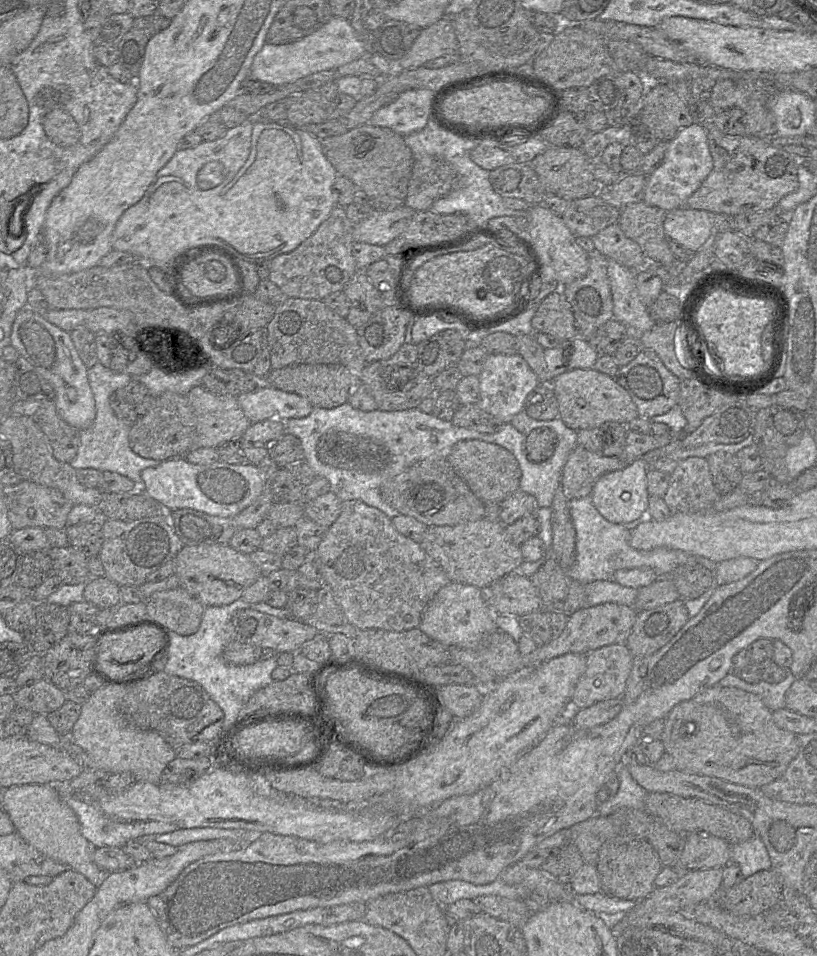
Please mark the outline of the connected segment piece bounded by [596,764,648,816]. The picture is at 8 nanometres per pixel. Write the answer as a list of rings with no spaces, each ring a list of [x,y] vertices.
[[[626,765],[617,769],[619,789],[617,793],[598,805],[598,815],[608,816],[621,807],[644,809],[648,792],[631,776]]]

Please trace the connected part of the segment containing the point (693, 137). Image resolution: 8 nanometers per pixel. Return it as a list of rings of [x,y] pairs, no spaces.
[[[694,122],[668,141],[662,164],[647,176],[644,202],[671,211],[685,206],[687,199],[700,187],[713,168],[705,127]]]

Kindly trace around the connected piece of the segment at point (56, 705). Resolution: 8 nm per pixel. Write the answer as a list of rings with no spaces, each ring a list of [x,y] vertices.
[[[46,679],[18,689],[14,694],[17,707],[31,710],[35,715],[59,709],[66,701],[65,691]]]

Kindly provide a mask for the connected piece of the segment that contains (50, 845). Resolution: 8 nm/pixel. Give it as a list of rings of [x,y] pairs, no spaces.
[[[50,784],[16,785],[1,794],[2,810],[10,817],[16,832],[32,847],[57,862],[68,865],[99,887],[106,872],[93,861],[93,847],[81,834],[74,811],[61,799],[58,789]]]

